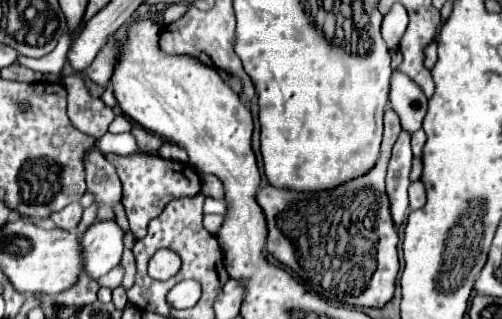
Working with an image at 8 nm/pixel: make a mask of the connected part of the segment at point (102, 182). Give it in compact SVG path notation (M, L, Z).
M92 147L84 151L84 171L88 191L94 193L96 201L100 203L98 219L114 219L112 203L120 201L122 195L122 183L116 175L116 169L102 157L96 147Z

